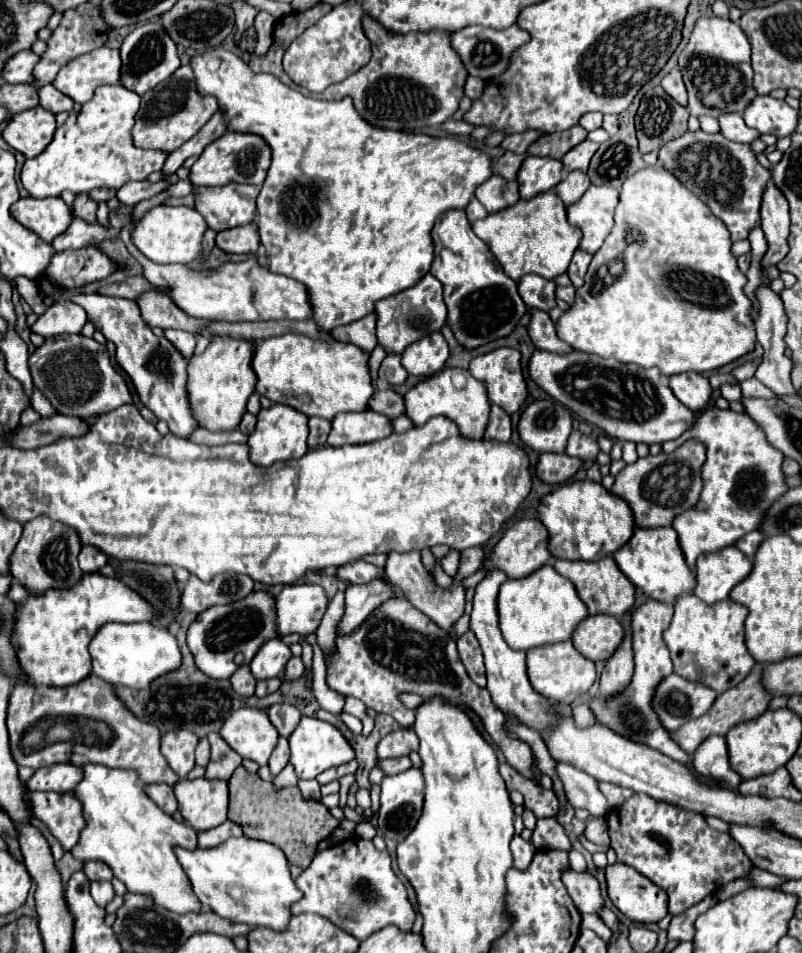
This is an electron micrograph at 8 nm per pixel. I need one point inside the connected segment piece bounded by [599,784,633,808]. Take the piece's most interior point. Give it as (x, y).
(616, 796)

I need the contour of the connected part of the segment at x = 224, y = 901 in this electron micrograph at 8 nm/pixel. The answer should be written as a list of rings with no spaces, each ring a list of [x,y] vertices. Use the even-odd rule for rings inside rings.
[[[233,836],[217,848],[207,850],[185,850],[177,846],[175,854],[193,886],[193,894],[207,910],[225,920],[241,922],[247,926],[265,926],[273,930],[287,928],[291,918],[289,904],[297,902],[301,892],[293,884],[285,856],[281,856],[281,850],[273,848],[273,844],[265,844],[247,836]],[[235,888],[239,888],[241,894],[233,892]]]

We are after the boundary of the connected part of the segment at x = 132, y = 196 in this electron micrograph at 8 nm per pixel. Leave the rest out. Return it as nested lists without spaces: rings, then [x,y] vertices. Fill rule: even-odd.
[[[141,180],[141,182],[129,182],[125,184],[121,190],[117,190],[117,198],[121,204],[129,204],[129,206],[135,206],[139,204],[141,200],[147,200],[147,198],[153,198],[155,194],[159,194],[161,190],[165,190],[169,186],[169,182],[147,182],[147,180]]]

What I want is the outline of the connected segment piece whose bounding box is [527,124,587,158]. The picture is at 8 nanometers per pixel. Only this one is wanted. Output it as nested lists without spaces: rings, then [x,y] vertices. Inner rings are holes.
[[[579,124],[573,128],[567,128],[563,132],[555,132],[549,136],[539,136],[529,148],[527,154],[529,156],[549,156],[549,158],[563,158],[571,148],[575,148],[577,144],[581,144],[587,138],[585,128],[581,128]]]

